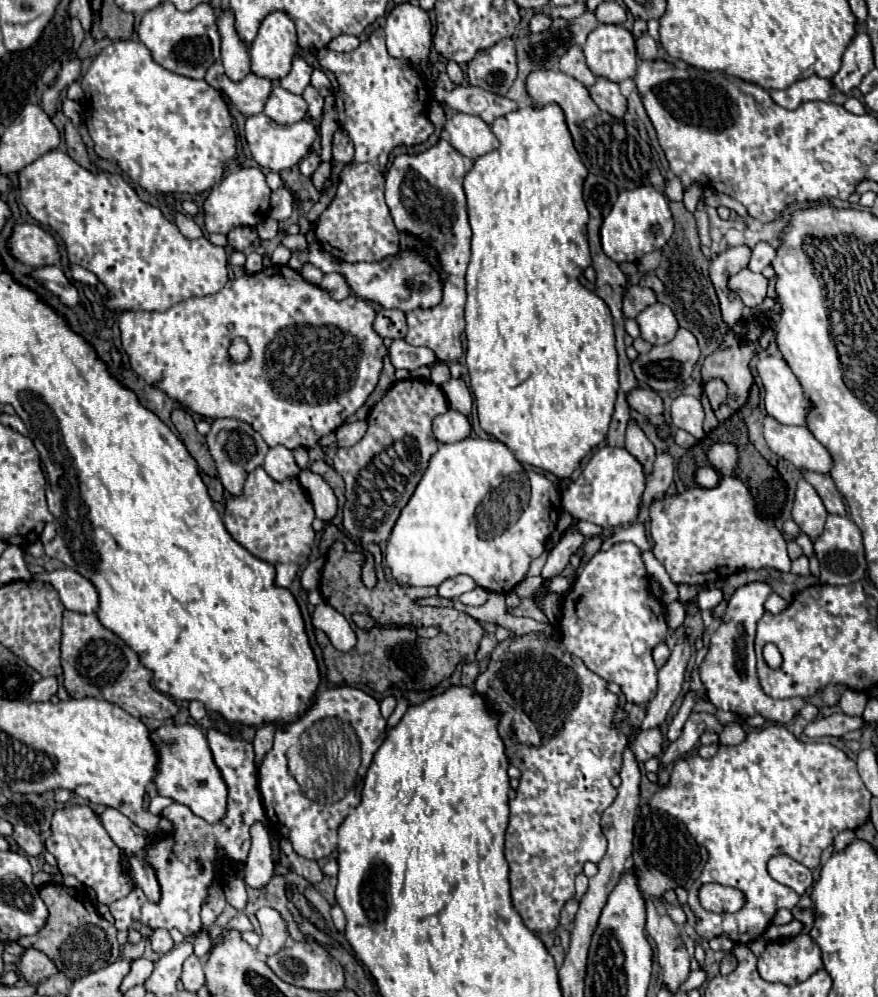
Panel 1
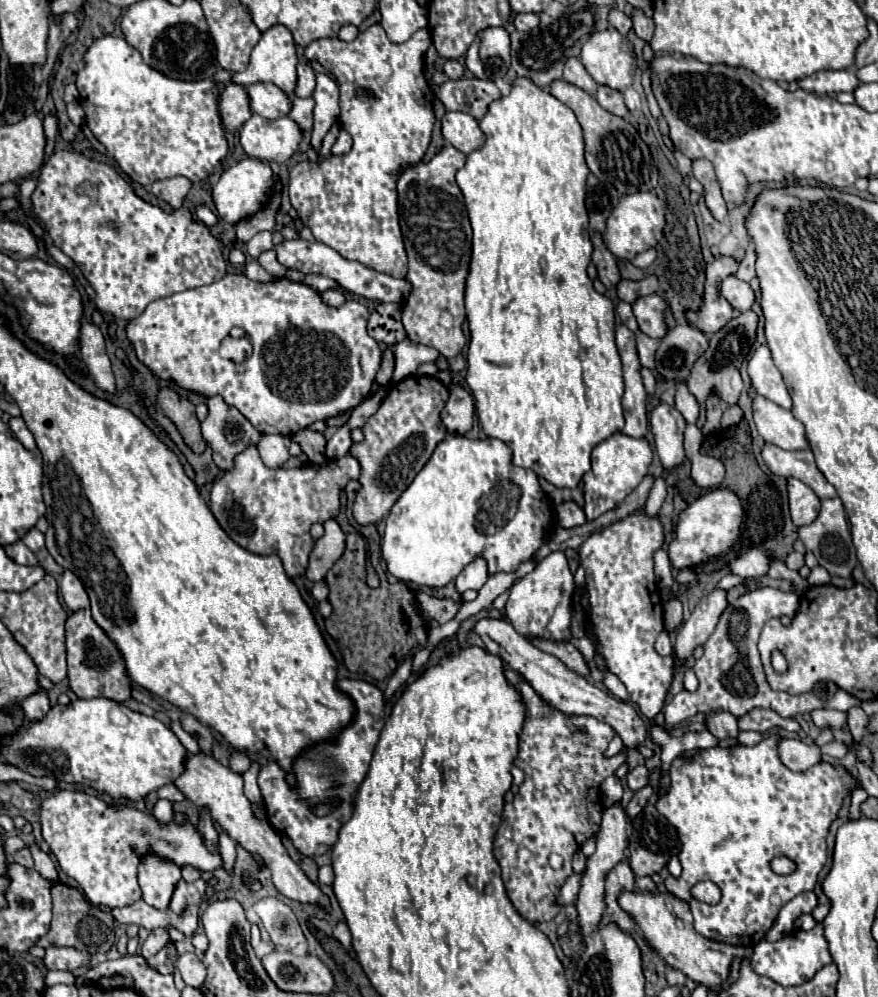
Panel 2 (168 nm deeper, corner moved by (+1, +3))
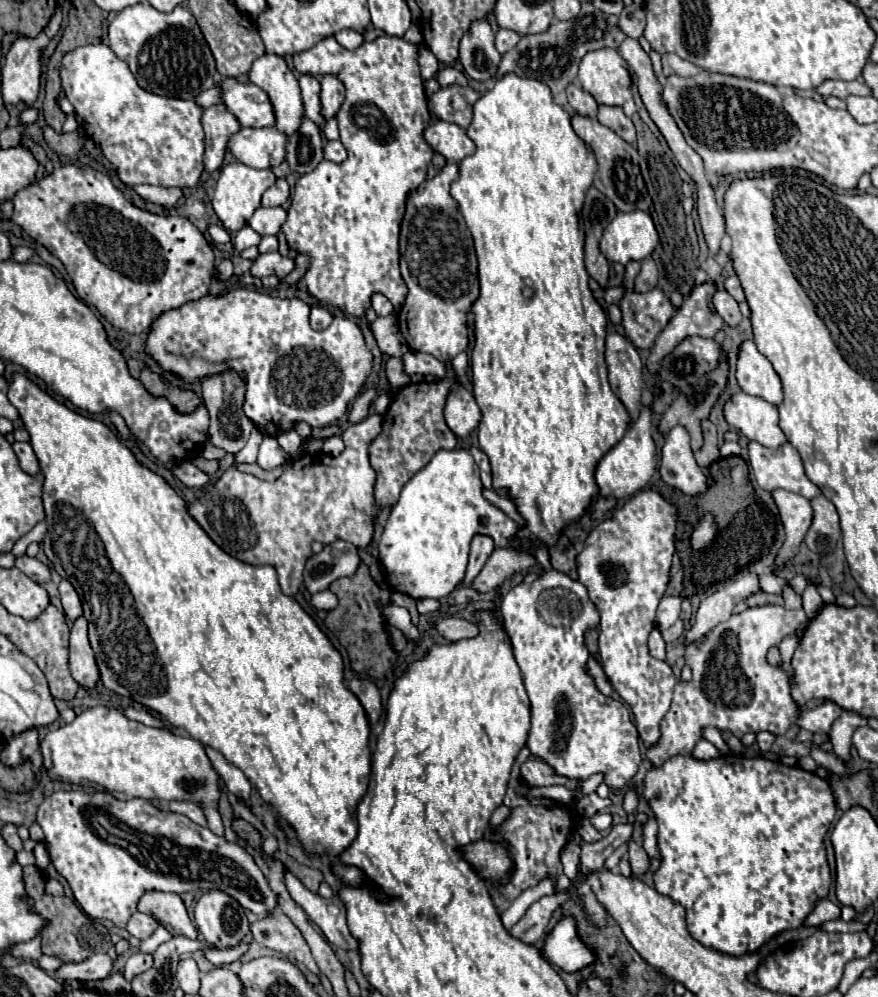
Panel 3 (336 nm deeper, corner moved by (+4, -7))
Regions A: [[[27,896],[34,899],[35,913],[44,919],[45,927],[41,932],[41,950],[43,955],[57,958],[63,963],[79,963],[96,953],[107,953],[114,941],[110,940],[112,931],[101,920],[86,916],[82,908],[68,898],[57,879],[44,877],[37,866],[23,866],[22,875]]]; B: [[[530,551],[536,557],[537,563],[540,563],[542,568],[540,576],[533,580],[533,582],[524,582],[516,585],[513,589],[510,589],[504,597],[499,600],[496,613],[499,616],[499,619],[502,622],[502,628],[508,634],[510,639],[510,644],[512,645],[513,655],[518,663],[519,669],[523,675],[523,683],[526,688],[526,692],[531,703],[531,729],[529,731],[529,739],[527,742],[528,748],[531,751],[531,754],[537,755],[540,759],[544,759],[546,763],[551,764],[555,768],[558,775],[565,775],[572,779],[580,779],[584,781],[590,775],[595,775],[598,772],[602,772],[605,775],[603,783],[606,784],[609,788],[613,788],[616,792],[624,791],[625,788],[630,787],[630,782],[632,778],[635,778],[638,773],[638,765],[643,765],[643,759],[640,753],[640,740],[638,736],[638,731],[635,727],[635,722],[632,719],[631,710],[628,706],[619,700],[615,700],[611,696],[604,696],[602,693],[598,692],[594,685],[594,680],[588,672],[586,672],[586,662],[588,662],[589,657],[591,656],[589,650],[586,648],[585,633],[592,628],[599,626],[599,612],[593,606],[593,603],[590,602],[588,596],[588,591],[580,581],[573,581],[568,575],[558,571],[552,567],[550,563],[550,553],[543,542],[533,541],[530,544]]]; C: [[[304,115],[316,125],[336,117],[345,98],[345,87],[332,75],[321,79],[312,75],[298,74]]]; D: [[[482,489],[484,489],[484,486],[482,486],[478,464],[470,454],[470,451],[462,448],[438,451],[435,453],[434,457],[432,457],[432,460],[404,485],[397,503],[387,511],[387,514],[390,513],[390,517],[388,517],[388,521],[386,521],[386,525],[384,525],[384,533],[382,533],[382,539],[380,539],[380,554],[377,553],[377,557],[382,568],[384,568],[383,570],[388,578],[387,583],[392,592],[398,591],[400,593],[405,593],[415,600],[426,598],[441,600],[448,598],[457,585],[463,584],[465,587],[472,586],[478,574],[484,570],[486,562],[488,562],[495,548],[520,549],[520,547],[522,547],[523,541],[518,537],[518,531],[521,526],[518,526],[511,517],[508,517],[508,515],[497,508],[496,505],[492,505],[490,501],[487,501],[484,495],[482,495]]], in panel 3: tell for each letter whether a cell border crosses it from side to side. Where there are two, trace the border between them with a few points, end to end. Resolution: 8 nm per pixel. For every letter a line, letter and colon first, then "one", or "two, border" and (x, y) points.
A: two, border (46, 879), (43, 884), (43, 890), (46, 893), (52, 895), (67, 894)
B: one
C: two, border (320, 79), (318, 81), (320, 85), (319, 114), (324, 122)
D: two, border (495, 547), (492, 540), (483, 534), (478, 534), (471, 541), (462, 580), (463, 583)

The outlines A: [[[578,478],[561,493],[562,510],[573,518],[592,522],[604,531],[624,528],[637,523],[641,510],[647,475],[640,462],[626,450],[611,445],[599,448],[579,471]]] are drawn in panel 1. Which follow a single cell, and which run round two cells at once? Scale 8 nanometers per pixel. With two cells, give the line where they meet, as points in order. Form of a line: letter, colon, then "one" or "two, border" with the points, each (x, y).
A: one

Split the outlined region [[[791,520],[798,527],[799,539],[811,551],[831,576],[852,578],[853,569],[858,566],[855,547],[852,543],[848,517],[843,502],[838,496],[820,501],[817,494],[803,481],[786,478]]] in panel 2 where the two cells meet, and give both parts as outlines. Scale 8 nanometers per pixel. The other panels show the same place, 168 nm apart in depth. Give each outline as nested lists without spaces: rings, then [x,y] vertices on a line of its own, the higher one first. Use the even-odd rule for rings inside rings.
[[[786,478],[786,480],[792,522],[798,528],[810,525],[820,511],[819,497],[803,481],[794,478]]]
[[[838,496],[821,501],[820,511],[810,525],[798,528],[799,539],[807,550],[811,551],[831,576],[852,578],[853,569],[858,566],[855,547],[852,543],[848,517],[843,502]]]

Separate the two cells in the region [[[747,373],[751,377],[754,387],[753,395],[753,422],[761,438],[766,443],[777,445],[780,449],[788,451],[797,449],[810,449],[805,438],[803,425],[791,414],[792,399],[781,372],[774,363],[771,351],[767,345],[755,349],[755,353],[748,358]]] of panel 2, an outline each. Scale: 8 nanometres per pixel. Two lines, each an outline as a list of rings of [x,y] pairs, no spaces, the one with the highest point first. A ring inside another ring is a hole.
[[[767,345],[755,349],[748,358],[747,373],[751,377],[754,393],[766,397],[776,405],[791,410],[792,399],[781,372],[774,363],[771,351]]]
[[[753,395],[753,422],[766,443],[788,451],[810,449],[803,425],[793,417],[791,410],[768,401],[766,397]]]

